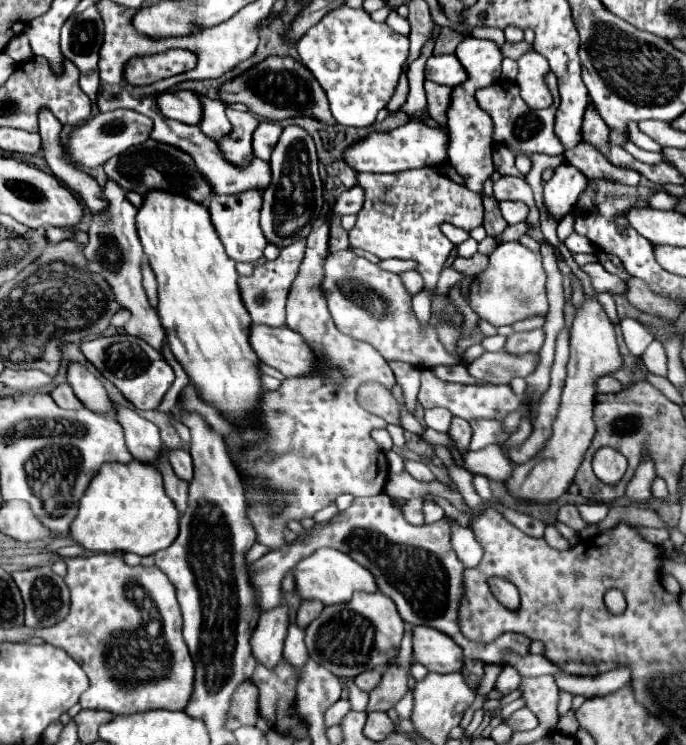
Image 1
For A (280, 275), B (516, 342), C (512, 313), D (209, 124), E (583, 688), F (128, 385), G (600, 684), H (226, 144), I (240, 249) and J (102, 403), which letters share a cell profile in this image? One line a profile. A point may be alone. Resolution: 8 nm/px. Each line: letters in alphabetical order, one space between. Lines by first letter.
A
B
C
D
E G
F
H
I
J

